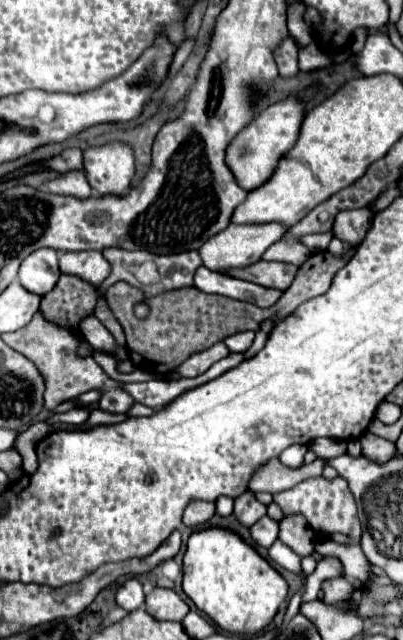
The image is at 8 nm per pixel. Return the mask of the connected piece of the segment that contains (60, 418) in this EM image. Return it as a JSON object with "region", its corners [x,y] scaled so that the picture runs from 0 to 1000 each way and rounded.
{"region":[[[186,636],[166,644],[136,647],[127,653],[112,656],[119,663],[169,661],[184,664],[206,663],[221,652],[223,642],[211,638]]]}

